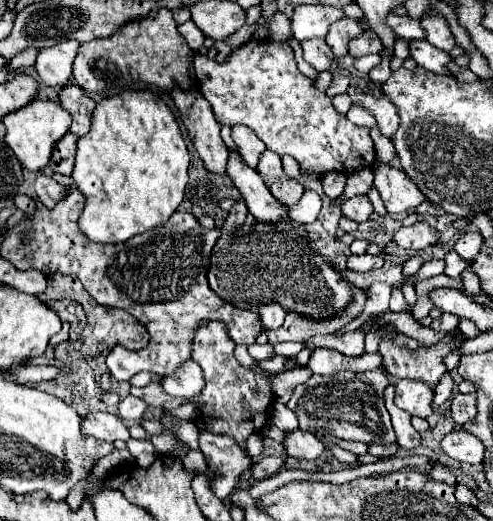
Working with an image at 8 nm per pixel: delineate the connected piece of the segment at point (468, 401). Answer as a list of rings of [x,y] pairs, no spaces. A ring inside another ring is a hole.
[[[458,393],[452,399],[452,419],[458,425],[462,425],[474,417],[476,417],[476,395],[474,393],[470,393],[470,395]]]

